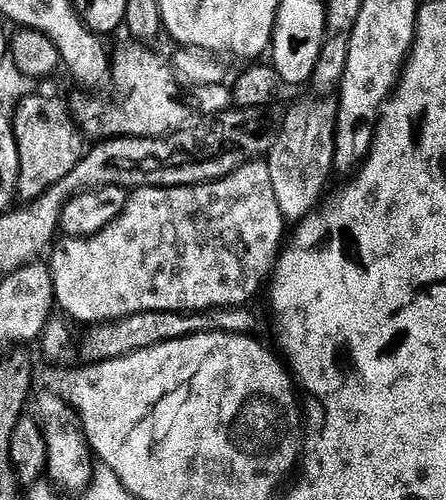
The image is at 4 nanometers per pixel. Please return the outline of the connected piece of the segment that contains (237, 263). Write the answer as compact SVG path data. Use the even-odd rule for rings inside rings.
M266 159L254 160L249 162L245 166L241 166L233 174L229 174L225 178L220 180L212 180L209 184L190 184L189 186L177 186L176 188L137 188L134 189L128 195L127 205L125 210L122 212L116 220L109 222L109 226L105 226L105 230L101 230L95 236L84 236L82 238L63 238L54 245L53 251L50 253L51 260L49 259L49 267L51 270L51 277L53 278L53 284L55 286L55 303L60 309L64 308L68 312L66 315L70 317L72 321L80 320L83 326L90 326L92 324L106 324L109 320L124 320L127 316L133 314L141 314L142 312L152 312L153 310L161 310L162 312L208 312L210 308L242 308L252 303L251 299L258 294L259 291L264 291L265 285L271 279L271 273L275 270L275 262L279 259L281 251L281 245L285 240L285 232L283 236L283 227L285 227L285 221L281 210L277 206L276 191L273 190L272 175L269 174L269 166L267 165Z

